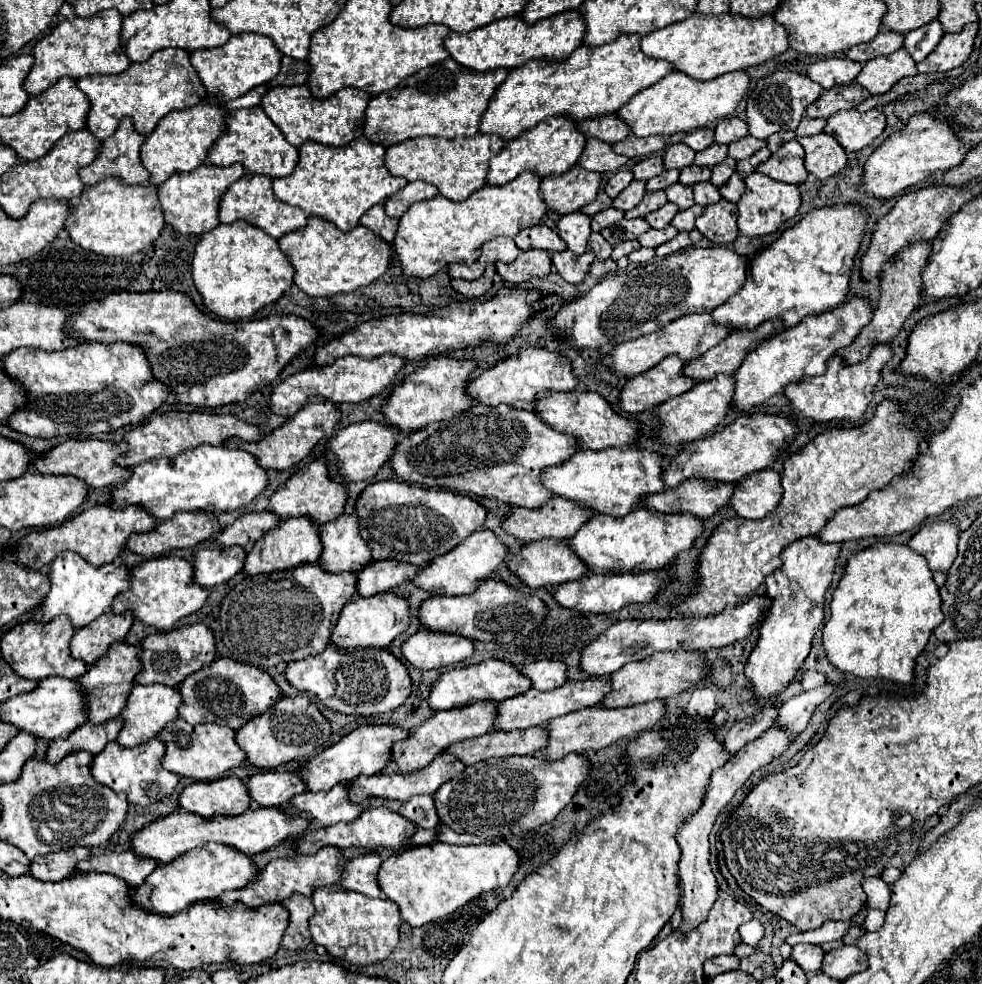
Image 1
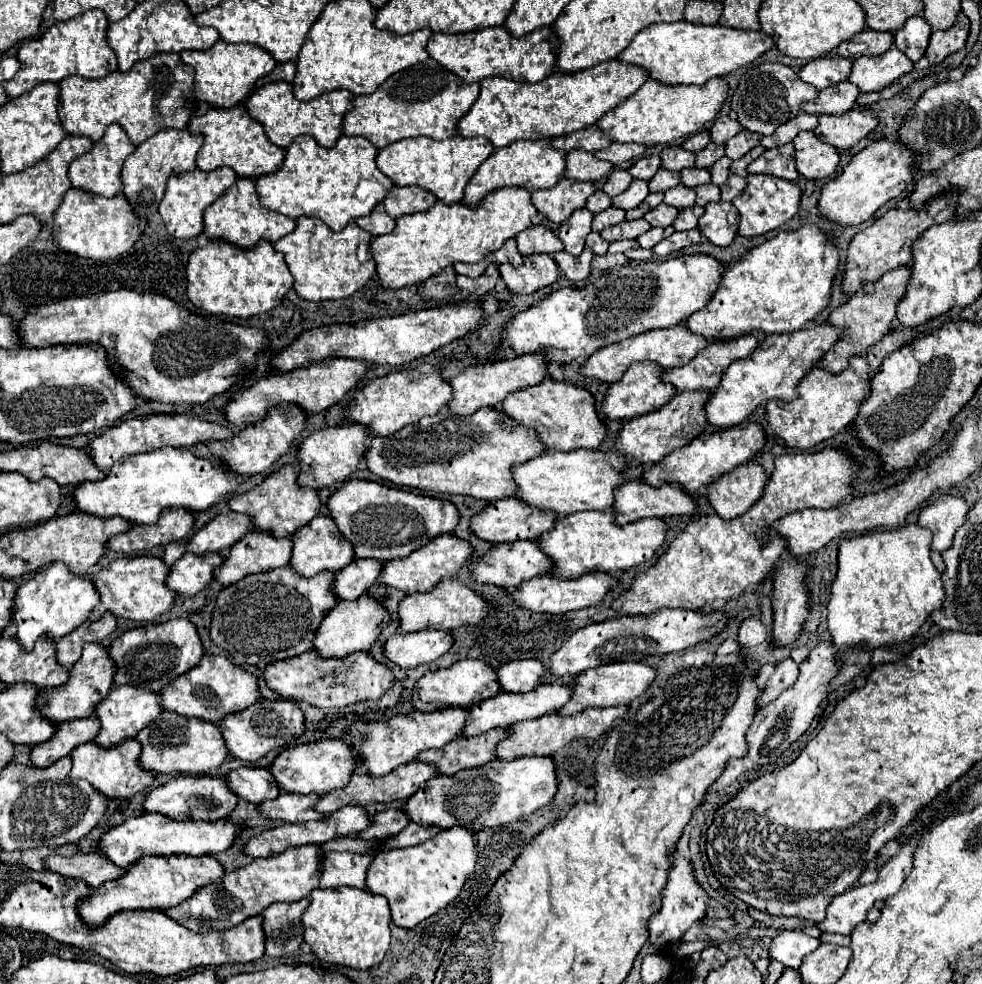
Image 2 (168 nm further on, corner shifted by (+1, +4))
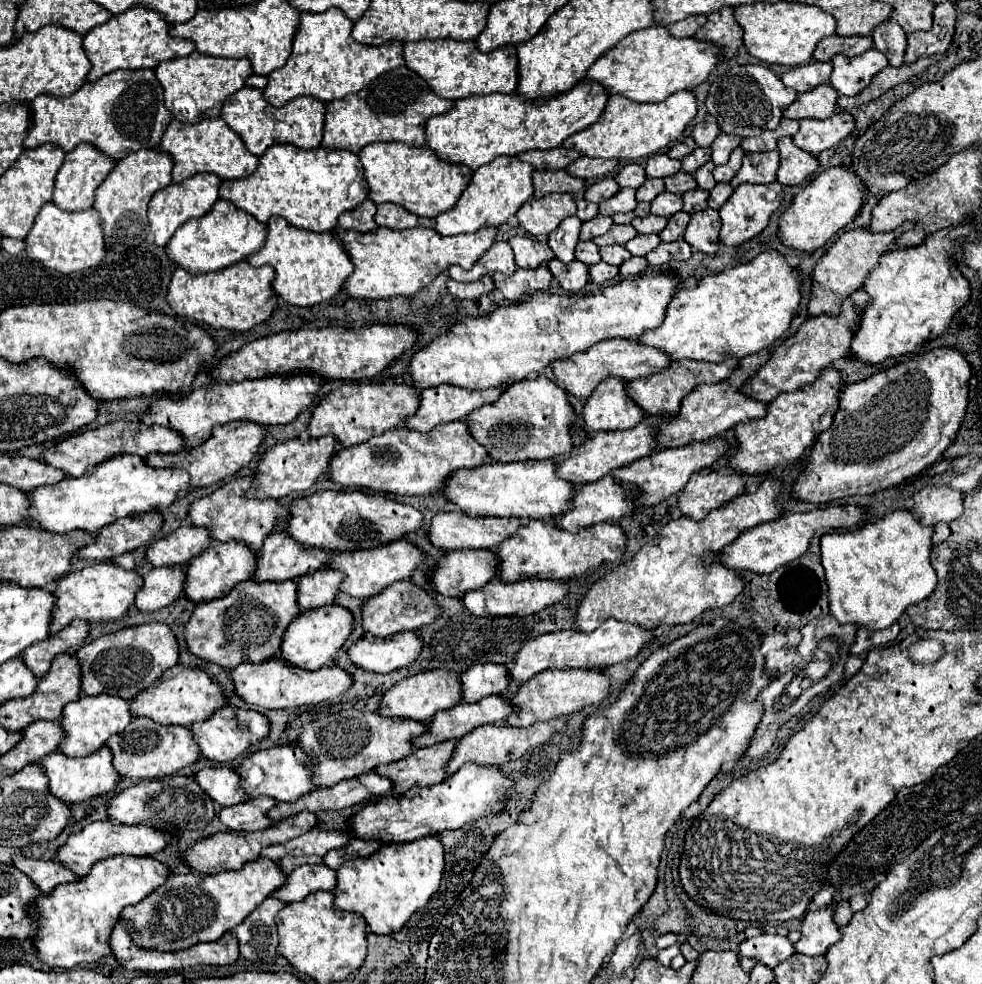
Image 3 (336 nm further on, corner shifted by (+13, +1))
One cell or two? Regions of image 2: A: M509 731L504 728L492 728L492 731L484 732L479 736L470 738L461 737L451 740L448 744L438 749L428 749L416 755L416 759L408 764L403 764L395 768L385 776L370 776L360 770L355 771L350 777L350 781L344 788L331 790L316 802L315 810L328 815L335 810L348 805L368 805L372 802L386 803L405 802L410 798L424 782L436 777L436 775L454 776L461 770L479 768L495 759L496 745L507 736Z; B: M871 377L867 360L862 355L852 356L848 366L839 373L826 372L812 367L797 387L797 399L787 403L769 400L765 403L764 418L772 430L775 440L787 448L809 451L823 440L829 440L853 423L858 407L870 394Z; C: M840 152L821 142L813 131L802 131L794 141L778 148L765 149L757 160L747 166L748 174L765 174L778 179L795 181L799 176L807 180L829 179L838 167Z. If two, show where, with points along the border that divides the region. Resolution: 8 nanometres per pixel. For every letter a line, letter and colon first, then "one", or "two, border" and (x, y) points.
A: two, border (415, 761), (430, 763), (438, 774)
B: one
C: two, border (793, 142), (795, 169), (800, 175)

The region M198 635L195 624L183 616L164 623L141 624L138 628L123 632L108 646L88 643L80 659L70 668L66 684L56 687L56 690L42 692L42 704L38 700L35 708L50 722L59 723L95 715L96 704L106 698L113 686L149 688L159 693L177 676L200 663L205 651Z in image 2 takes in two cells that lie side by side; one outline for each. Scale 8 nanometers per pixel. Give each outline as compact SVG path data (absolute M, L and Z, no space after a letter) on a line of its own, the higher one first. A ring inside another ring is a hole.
M184 616L164 623L158 621L141 624L138 628L123 632L109 643L107 649L116 667L113 686L149 688L152 692L159 693L177 676L200 663L205 651L198 635L195 624Z
M101 643L86 644L80 659L70 668L66 684L56 687L56 690L48 689L48 692L42 692L42 704L40 700L38 704L35 703L37 711L50 722L55 723L95 715L96 704L106 698L114 682L116 667L107 649L108 646Z

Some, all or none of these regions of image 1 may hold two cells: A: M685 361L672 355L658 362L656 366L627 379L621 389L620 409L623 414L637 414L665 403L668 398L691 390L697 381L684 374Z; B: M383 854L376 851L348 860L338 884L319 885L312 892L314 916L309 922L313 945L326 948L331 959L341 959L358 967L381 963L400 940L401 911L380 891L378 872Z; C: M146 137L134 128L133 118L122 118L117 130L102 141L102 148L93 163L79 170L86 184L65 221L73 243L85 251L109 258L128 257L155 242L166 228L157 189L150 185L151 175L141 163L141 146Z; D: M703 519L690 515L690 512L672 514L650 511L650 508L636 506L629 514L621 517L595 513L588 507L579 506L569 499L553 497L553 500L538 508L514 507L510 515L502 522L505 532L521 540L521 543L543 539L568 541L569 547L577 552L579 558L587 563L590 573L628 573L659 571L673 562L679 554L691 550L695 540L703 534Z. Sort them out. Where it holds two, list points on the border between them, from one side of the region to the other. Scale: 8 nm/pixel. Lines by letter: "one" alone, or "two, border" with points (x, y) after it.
A: one
B: two, border (337, 884), (371, 897), (382, 895)
C: two, border (149, 185), (127, 183), (117, 177), (110, 176), (86, 187)
D: two, border (595, 514), (581, 527), (567, 540)

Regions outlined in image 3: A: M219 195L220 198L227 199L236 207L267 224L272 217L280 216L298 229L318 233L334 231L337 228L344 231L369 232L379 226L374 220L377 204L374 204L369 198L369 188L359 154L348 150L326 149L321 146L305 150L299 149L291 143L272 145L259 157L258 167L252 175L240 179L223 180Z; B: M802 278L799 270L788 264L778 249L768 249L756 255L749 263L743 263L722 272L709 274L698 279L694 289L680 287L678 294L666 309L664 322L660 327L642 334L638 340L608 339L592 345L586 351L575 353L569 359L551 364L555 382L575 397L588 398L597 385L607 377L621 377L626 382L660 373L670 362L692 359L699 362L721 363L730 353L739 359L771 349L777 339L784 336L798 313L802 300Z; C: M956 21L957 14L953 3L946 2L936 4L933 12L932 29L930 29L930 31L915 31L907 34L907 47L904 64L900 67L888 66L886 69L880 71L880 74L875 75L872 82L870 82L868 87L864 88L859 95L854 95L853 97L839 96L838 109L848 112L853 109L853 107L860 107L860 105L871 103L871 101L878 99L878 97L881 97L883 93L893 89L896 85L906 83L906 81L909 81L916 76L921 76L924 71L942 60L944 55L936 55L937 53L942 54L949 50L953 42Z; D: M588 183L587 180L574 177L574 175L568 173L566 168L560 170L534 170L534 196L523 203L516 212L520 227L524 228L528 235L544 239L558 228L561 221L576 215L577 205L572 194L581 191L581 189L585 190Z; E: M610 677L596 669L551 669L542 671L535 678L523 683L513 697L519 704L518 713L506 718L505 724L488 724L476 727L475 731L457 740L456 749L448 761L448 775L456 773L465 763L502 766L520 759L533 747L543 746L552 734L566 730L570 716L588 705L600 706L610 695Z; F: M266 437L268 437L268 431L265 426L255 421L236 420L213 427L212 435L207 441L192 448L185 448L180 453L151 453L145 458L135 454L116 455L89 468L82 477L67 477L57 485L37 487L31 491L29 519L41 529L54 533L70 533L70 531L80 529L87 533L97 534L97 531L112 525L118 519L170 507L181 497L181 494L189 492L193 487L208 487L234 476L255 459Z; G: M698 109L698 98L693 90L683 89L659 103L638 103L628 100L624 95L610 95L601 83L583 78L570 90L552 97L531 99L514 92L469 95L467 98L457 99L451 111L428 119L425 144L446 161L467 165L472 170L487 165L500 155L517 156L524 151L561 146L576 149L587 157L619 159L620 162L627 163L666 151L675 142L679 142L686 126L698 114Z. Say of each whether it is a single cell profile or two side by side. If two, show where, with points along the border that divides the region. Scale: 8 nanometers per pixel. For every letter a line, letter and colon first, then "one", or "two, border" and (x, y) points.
A: two, border (369, 198), (354, 209), (342, 213), (337, 219), (339, 227)
B: two, border (636, 340), (660, 348), (672, 359)
C: two, border (935, 54), (921, 56), (914, 62), (904, 64)
D: two, border (571, 194), (569, 192), (550, 192), (542, 196), (534, 196)
E: two, border (570, 714), (566, 713), (555, 718), (536, 721), (527, 727), (505, 724)
F: two, border (145, 458), (152, 466), (182, 467), (189, 474), (189, 480), (193, 486)
G: two, border (610, 95), (601, 115), (586, 128), (573, 132), (563, 142), (563, 145)

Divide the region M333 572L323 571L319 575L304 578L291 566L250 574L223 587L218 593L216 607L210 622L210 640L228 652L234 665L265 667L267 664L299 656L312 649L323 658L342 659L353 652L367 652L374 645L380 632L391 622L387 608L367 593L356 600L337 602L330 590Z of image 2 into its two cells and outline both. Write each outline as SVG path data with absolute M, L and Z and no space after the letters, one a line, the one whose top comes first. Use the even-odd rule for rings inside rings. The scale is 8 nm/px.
M291 566L250 574L218 593L210 622L210 640L228 652L234 665L265 667L313 649L313 638L324 615L336 606L330 590L333 572L304 578Z
M367 593L356 600L337 602L320 622L313 638L313 649L320 657L337 659L353 652L367 652L376 642L380 632L391 622L390 617L387 608Z

